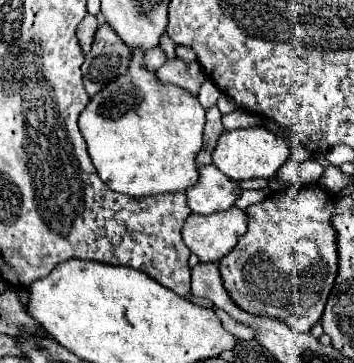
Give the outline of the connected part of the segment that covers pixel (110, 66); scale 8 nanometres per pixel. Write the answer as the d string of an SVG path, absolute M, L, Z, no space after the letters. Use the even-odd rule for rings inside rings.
M100 25L92 43L90 53L82 65L84 89L90 97L94 97L100 89L104 89L110 81L126 73L130 67L130 51L120 41L110 25Z

